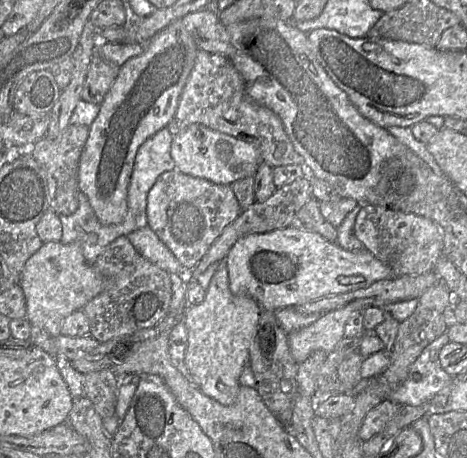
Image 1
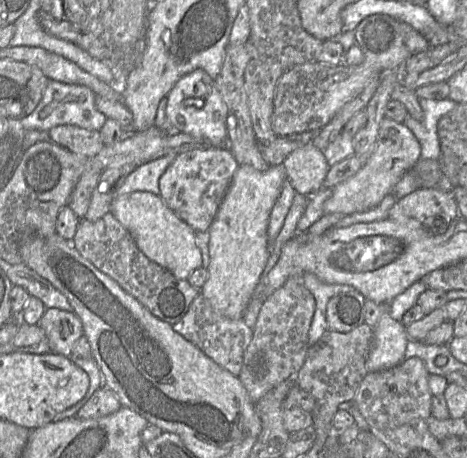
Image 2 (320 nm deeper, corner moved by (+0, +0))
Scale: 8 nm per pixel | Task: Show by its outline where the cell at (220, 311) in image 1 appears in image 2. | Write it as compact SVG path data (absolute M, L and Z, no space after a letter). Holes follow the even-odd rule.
M239 165L230 187L209 228L210 264L208 278L200 289L215 312L237 320L244 313L254 295L269 259L268 228L272 209L287 179L284 165L273 165L265 171L250 165Z

